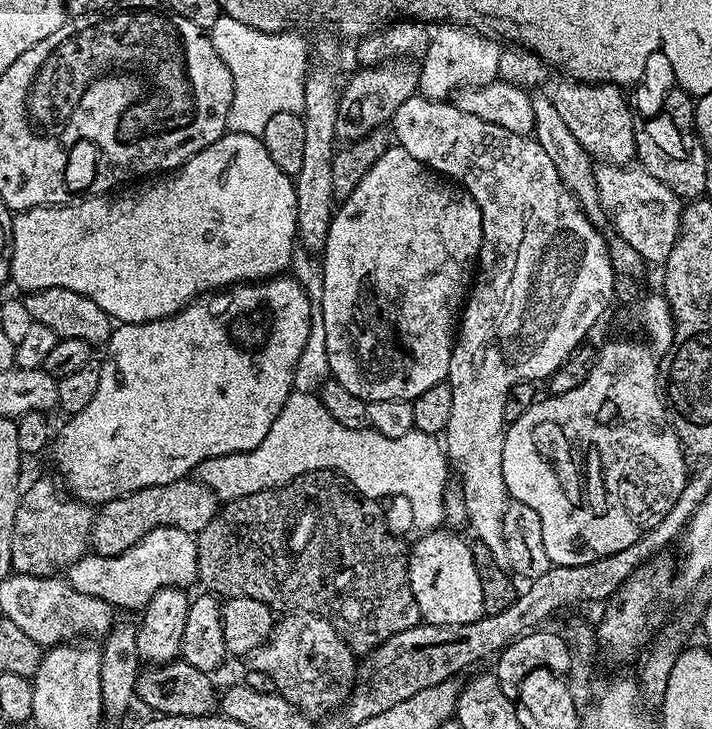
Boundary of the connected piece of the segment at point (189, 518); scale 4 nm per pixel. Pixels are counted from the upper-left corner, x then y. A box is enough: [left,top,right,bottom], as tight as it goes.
[90,478,217,556]

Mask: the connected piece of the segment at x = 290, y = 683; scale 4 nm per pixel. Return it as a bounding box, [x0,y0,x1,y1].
[251,612,358,710]

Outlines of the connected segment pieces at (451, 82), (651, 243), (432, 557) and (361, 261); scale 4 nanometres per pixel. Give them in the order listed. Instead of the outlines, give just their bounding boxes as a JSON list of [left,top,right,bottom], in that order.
[[419,22,502,101],[595,164,680,266],[408,532,486,626],[322,146,482,401]]

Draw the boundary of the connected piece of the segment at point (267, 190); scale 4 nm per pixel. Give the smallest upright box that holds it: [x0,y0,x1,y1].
[11,131,298,324]

